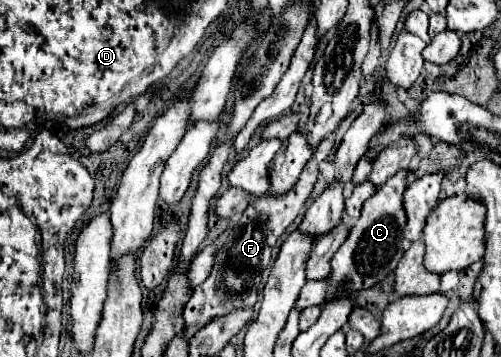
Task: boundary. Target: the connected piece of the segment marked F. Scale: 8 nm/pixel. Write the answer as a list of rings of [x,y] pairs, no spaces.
[[[335,132],[323,138],[323,142],[315,148],[311,160],[305,164],[297,184],[283,196],[273,196],[273,194],[263,194],[255,200],[251,200],[249,208],[243,212],[239,222],[227,232],[223,246],[219,248],[215,256],[215,266],[209,274],[209,278],[199,284],[199,288],[193,290],[189,302],[183,308],[183,318],[187,324],[187,338],[191,338],[203,324],[209,324],[215,316],[223,316],[225,312],[231,312],[231,308],[243,308],[243,306],[255,306],[257,302],[257,286],[261,280],[263,268],[267,268],[271,260],[273,246],[277,244],[279,236],[287,230],[287,226],[297,218],[301,212],[305,200],[309,198],[313,184],[317,180],[317,164],[325,160],[335,144]]]

